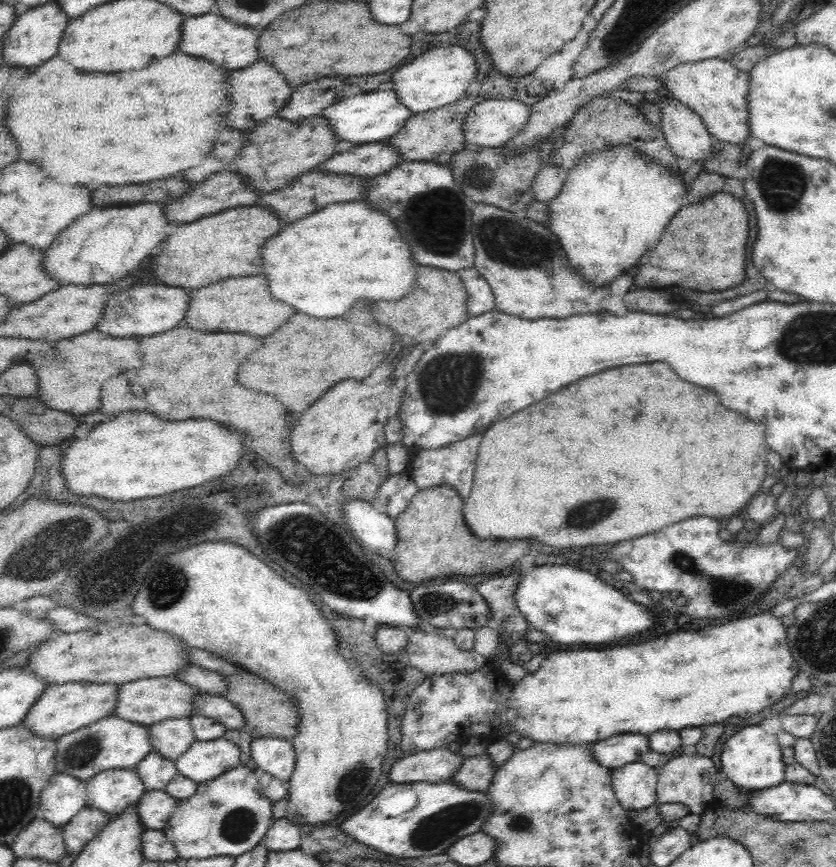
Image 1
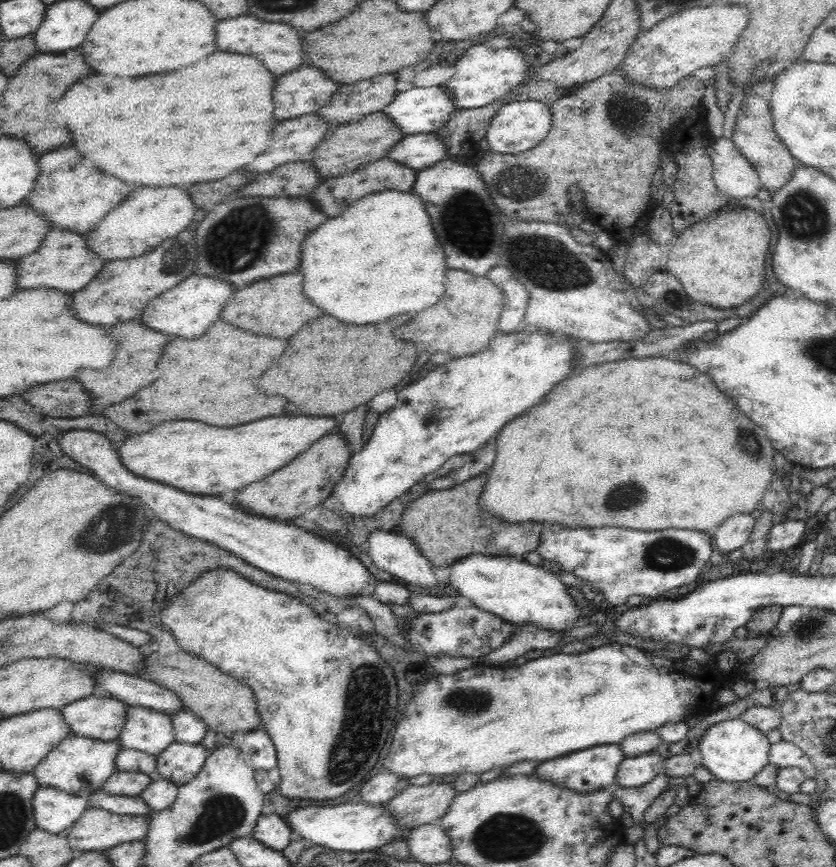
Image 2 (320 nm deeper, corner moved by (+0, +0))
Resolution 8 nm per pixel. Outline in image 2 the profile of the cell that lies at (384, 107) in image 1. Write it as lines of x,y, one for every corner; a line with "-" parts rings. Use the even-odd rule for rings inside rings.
441,85
398,92
383,111
403,134
412,135
437,132
456,108
453,96

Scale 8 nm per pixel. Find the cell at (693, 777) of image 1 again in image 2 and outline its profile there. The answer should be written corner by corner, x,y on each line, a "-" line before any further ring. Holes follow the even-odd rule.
661,773
647,784
642,784
642,786
637,788
616,785
611,789
612,798
620,802
624,812
631,814
635,824
638,825
638,822
643,820
646,808
652,804
653,800
656,800
656,796
662,790
666,790
668,781
669,778

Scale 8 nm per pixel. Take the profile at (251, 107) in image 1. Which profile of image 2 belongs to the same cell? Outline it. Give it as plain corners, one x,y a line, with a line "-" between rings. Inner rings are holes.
300,68
278,78
274,88
274,118
288,120
316,113
342,86
318,68

